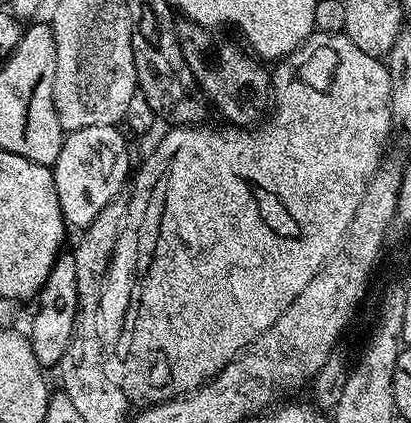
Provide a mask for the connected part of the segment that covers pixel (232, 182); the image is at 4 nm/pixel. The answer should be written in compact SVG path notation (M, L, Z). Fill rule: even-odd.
M332 31L330 33L316 32L314 35L307 38L303 44L291 52L288 57L282 58L274 66L271 73L271 91L273 94L273 108L270 110L269 116L258 127L223 127L227 129L203 129L202 124L184 125L182 127L171 127L166 131L167 134L160 139L155 145L155 150L147 157L147 162L138 169L133 177L133 184L130 186L131 202L127 208L125 215L125 223L121 227L121 235L117 239L117 247L111 256L111 266L107 272L105 279L105 287L101 291L101 303L99 304L99 334L101 335L101 343L103 344L103 362L105 363L105 371L109 375L109 379L113 379L113 383L117 383L117 387L121 387L121 391L132 402L143 401L141 403L158 403L163 401L171 401L175 398L180 398L186 394L192 394L200 386L214 380L221 370L226 365L239 356L247 345L253 343L258 336L267 331L269 327L276 323L281 317L281 313L301 291L304 291L308 286L309 281L317 275L317 271L321 270L323 264L330 259L337 251L341 239L345 235L345 231L349 227L349 223L353 223L353 215L357 215L357 207L361 207L361 199L365 195L365 189L369 187L371 180L375 178L376 171L381 167L381 162L384 160L383 148L387 145L387 136L393 132L393 124L390 113L390 79L389 71L386 64L380 58L373 55L365 55L365 51L360 51L352 41L348 39L342 32Z

